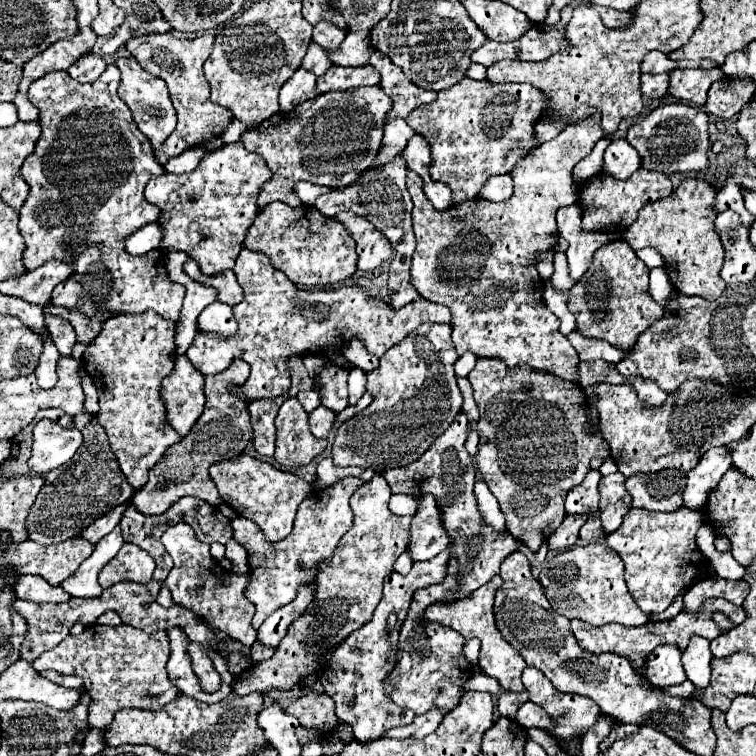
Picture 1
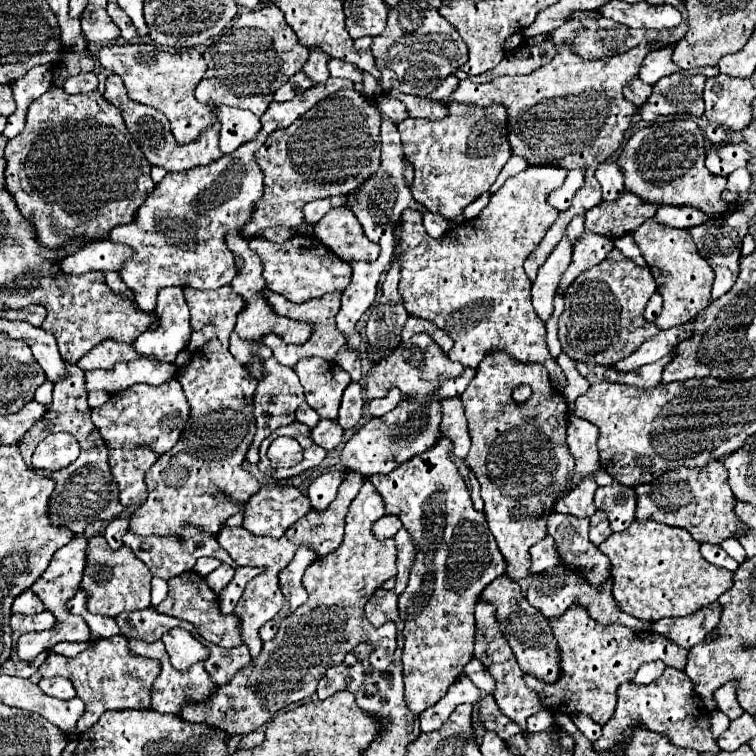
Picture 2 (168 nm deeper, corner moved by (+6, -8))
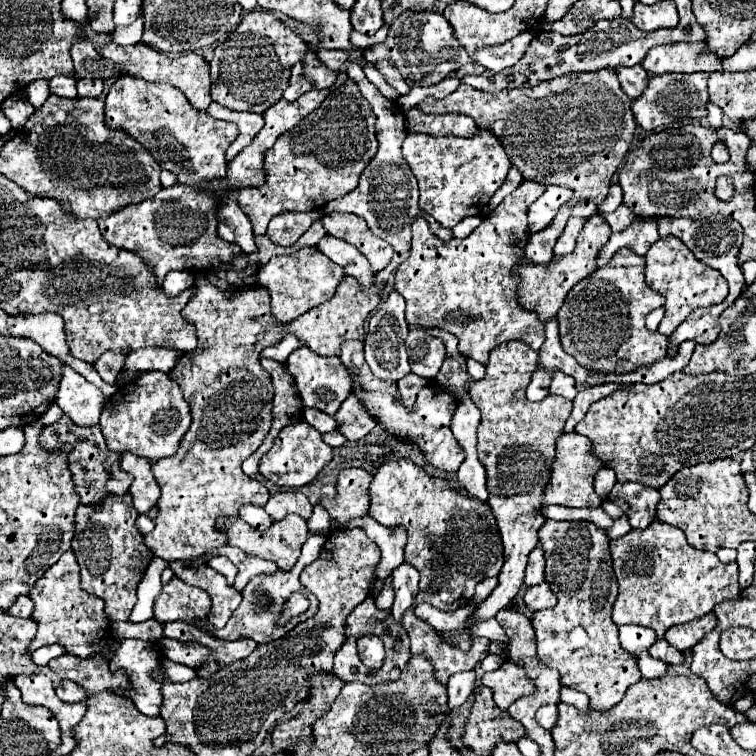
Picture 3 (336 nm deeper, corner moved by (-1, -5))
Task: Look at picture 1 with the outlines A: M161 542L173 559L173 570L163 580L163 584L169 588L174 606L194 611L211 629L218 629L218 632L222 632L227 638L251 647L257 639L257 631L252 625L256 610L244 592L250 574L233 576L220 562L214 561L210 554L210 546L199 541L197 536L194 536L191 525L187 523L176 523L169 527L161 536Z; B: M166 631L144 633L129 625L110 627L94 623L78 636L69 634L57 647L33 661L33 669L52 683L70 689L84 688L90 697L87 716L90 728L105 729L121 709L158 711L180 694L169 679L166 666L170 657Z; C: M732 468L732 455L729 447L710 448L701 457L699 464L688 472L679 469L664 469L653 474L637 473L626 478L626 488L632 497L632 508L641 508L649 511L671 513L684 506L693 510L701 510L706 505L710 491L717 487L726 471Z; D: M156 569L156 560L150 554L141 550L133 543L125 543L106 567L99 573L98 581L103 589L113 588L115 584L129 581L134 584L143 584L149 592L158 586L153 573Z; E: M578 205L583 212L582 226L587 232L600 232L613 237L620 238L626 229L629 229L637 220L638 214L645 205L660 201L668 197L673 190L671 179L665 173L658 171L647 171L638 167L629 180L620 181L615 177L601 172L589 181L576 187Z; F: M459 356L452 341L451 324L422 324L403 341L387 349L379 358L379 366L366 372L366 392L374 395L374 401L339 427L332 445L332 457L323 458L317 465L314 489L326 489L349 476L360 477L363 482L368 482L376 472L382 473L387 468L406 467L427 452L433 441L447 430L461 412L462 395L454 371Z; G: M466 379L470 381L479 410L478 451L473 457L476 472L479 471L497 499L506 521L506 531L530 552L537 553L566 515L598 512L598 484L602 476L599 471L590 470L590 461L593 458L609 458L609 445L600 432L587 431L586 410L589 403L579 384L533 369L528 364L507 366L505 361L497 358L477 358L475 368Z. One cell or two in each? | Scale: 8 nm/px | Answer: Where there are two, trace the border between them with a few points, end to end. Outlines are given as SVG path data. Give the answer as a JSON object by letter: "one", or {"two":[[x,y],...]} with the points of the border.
{"A":"one","B":{"two":[[39,673],[46,669],[52,669],[60,673],[76,674],[83,681],[83,686]]},"C":{"two":[[686,472],[683,491],[684,505]]},"D":"one","E":"one","F":{"two":[[331,457],[331,460],[339,466],[362,466],[371,468],[375,472]]},"G":{"two":[[590,470],[565,495],[563,507],[566,514]]}}

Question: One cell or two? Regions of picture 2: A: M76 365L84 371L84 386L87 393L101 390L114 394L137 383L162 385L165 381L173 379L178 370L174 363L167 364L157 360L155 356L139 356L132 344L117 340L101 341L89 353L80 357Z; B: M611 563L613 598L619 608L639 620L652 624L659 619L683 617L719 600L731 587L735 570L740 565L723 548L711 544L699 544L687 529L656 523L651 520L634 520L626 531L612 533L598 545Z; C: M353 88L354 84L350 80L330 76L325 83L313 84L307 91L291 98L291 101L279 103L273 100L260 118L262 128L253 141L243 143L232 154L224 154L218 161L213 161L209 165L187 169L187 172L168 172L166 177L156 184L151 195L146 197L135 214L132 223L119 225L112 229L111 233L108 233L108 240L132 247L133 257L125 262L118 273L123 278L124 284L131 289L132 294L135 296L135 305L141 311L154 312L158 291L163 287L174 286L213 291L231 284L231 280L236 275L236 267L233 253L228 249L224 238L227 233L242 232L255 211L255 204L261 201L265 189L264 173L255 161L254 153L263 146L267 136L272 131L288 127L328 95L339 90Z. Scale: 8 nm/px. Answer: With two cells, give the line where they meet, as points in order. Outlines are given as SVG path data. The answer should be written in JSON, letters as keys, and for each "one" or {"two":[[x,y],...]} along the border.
{"A":{"two":[[156,360],[137,358],[130,361],[118,361],[110,369],[98,368],[84,372]]},"B":{"two":[[700,544],[699,553],[708,562],[733,572]]},"C":"one"}

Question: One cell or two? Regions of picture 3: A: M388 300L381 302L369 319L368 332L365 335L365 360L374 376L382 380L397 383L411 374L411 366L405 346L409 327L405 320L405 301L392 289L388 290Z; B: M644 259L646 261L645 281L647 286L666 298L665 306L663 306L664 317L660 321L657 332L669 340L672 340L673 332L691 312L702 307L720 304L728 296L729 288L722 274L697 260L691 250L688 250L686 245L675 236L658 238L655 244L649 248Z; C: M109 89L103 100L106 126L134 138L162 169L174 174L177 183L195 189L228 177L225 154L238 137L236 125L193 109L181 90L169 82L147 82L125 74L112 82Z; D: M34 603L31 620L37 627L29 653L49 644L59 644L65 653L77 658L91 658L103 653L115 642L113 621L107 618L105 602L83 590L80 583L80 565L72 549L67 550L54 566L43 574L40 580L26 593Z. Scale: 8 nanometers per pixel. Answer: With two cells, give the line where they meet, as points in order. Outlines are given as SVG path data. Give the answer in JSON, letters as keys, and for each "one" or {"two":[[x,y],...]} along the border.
{"A":"one","B":"one","C":"one","D":"one"}

